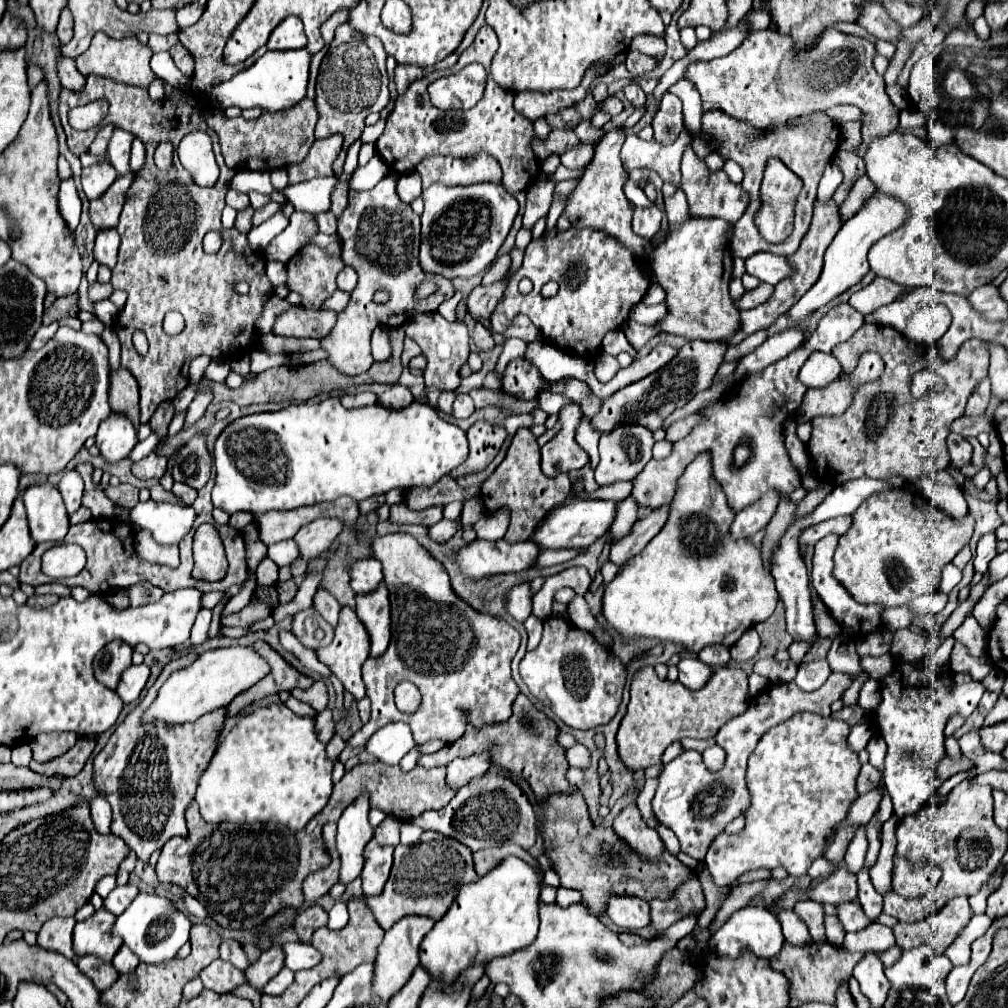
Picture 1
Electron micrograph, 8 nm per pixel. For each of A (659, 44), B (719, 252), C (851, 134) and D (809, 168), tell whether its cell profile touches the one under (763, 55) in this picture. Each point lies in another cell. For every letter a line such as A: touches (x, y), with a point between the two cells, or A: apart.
A: apart
B: apart
C: touches (860, 135)
D: touches (735, 117)

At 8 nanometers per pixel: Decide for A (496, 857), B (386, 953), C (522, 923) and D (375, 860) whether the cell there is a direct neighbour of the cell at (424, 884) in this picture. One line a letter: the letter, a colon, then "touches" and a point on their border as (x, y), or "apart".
A: touches (474, 865)
B: touches (410, 915)
C: touches (454, 898)
D: touches (387, 878)

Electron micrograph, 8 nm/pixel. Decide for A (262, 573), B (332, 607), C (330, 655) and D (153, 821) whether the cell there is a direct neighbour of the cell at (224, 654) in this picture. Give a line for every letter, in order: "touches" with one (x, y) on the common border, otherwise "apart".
A: apart
B: apart
C: apart
D: touches (156, 695)

